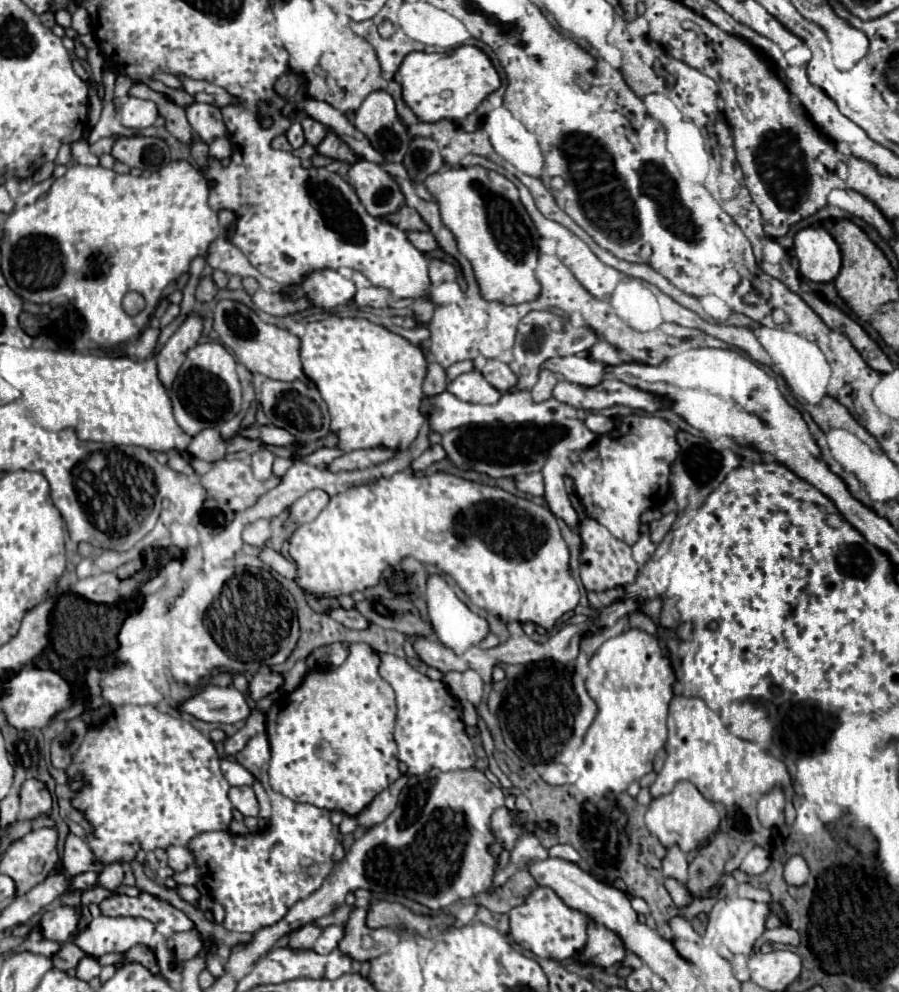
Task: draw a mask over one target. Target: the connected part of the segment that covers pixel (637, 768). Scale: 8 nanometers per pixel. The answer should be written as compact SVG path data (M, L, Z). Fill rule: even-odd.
M628 629L626 633L620 633L612 639L608 639L590 659L590 675L586 681L590 697L598 705L598 715L594 723L590 725L584 743L580 751L574 755L570 769L578 773L576 787L586 795L600 795L606 791L622 793L628 789L632 781L640 781L646 773L652 771L654 755L664 747L666 743L666 715L668 715L668 703L674 697L672 683L676 681L670 661L662 655L662 649L658 647L656 637L640 631L640 629Z

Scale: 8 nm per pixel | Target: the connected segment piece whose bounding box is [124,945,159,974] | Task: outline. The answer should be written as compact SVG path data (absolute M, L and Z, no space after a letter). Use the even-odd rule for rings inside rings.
M134 945L134 947L130 947L130 951L124 951L124 955L132 955L133 962L144 965L151 973L159 972L155 953L146 945Z

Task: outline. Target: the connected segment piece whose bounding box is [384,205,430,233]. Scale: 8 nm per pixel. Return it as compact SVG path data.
M402 205L398 213L388 215L384 221L396 225L398 229L402 229L404 233L414 233L414 231L430 231L430 227L422 221L422 217L418 215L418 211L414 211L408 205Z

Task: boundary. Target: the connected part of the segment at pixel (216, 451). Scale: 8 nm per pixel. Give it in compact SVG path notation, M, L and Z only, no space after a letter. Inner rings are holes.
M206 429L202 433L198 433L188 451L204 461L220 461L224 459L224 449L226 449L226 441L220 437L220 433L216 429Z

